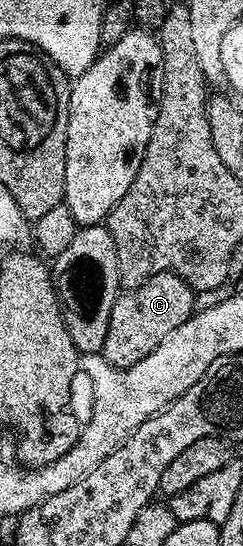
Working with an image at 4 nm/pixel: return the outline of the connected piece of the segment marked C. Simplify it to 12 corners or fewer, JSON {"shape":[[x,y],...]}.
{"shape":[[173,272],[120,292],[102,357],[127,369],[197,309]]}

